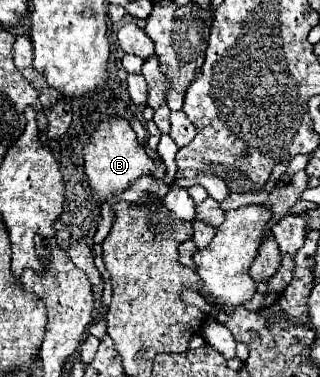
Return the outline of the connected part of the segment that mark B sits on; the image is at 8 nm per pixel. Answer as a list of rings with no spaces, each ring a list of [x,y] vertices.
[[[111,118],[111,120],[99,124],[99,128],[93,132],[89,144],[83,148],[83,158],[85,158],[87,180],[89,180],[90,188],[99,198],[99,202],[107,202],[109,198],[119,196],[145,174],[151,174],[157,180],[165,178],[165,164],[161,160],[153,160],[145,152],[145,148],[139,144],[131,124],[123,118]]]

